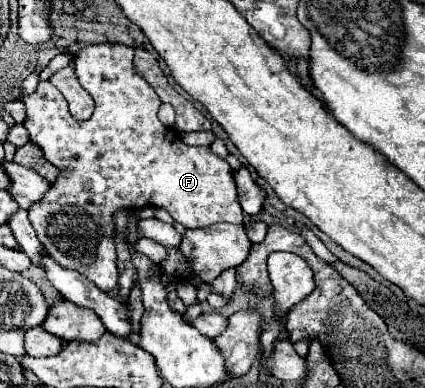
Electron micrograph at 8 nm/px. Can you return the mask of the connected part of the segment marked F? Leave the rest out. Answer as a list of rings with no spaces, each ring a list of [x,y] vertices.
[[[99,43],[85,45],[73,57],[75,71],[79,71],[81,87],[93,97],[95,111],[87,121],[71,117],[65,97],[51,81],[39,81],[31,95],[23,95],[21,101],[27,107],[25,127],[35,145],[41,147],[45,159],[61,169],[53,187],[29,209],[29,219],[41,239],[49,257],[53,257],[65,269],[73,269],[93,281],[101,291],[109,293],[117,289],[117,265],[115,265],[115,225],[113,213],[117,209],[141,209],[163,207],[185,229],[209,227],[221,221],[243,223],[243,209],[237,201],[233,169],[209,147],[185,145],[173,129],[165,127],[159,117],[159,97],[147,85],[147,81],[133,69],[133,47],[125,43]]]

